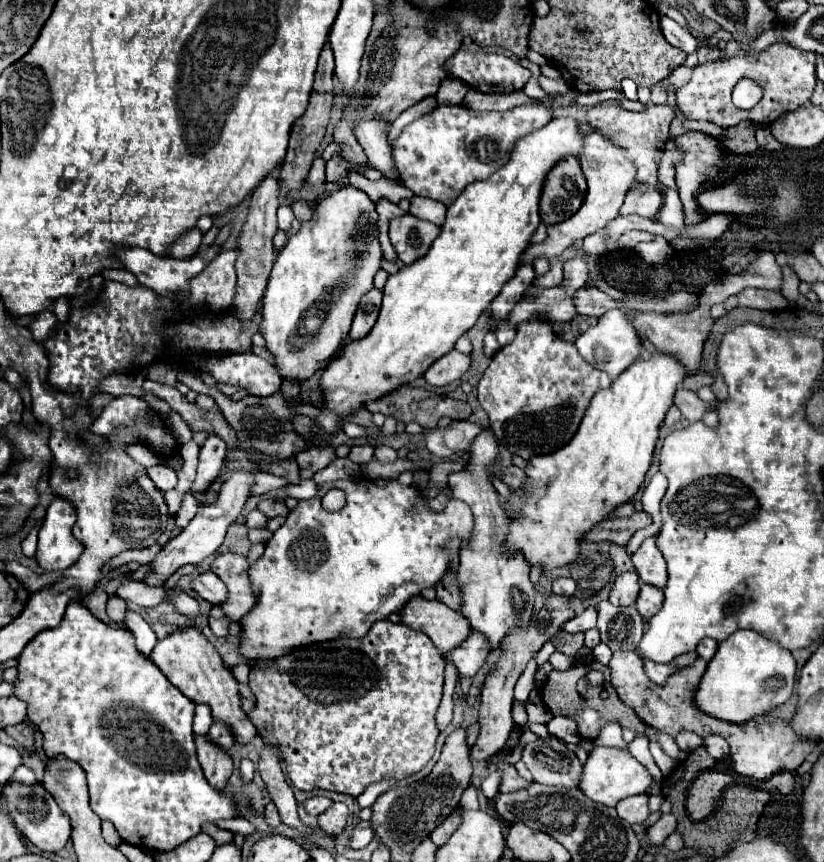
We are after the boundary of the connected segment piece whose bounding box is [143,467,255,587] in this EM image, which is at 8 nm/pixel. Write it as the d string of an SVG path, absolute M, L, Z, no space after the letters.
M231 467L229 469L229 479L225 479L221 483L221 489L215 495L215 501L201 505L199 513L189 521L189 525L161 549L161 553L151 561L153 573L149 573L143 579L143 583L155 585L155 587L157 585L163 585L169 579L169 575L173 575L181 565L201 563L205 557L209 557L211 553L215 553L219 549L219 545L223 543L223 539L225 539L227 527L239 517L239 513L243 511L247 499L251 497L253 485L255 485L255 471Z

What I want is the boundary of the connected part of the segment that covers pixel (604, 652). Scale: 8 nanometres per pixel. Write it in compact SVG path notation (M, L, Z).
M604 643L598 644L593 650L594 658L601 662L603 665L607 665L612 657L612 650L607 647Z

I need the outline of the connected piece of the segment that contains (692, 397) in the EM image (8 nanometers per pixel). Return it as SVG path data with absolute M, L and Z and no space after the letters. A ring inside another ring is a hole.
M679 387L677 393L675 393L675 405L679 407L679 411L683 413L683 419L685 419L687 423L695 423L695 421L701 421L703 413L705 413L709 407L715 407L717 401L705 403L705 401L701 401L693 391L687 391L687 389Z

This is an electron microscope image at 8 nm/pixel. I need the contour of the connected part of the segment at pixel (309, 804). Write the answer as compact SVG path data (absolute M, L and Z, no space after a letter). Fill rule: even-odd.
M311 797L311 799L305 801L305 811L311 813L311 815L321 815L331 805L333 805L333 801L329 797Z

